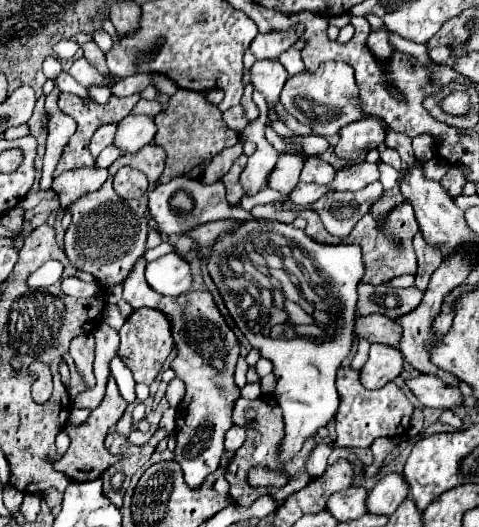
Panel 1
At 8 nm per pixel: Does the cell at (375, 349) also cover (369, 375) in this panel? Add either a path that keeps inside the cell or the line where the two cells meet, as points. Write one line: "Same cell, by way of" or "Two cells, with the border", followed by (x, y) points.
Same cell, by way of (374, 362)

